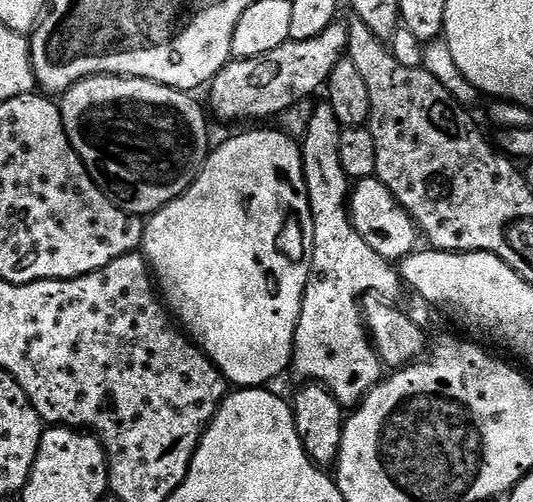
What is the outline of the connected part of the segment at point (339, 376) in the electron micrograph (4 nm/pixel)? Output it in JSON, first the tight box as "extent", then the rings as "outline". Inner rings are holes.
{"extent":[292,101,404,409],"outline":[[[322,101],[315,106],[312,117],[306,126],[305,135],[301,136],[300,146],[302,149],[302,168],[304,169],[304,177],[306,178],[306,192],[308,193],[308,201],[310,202],[310,216],[312,217],[312,229],[314,230],[314,248],[310,254],[310,276],[306,282],[306,292],[302,298],[302,312],[298,318],[298,328],[294,334],[294,358],[292,360],[292,371],[298,375],[303,375],[303,380],[313,381],[327,387],[332,393],[332,397],[336,397],[336,401],[344,409],[353,409],[362,402],[362,398],[376,386],[384,375],[384,364],[374,352],[374,345],[370,342],[370,337],[366,329],[366,324],[362,318],[361,302],[367,295],[377,295],[387,301],[393,300],[394,294],[398,290],[403,290],[404,284],[400,278],[400,271],[391,260],[380,257],[380,253],[376,253],[376,249],[372,249],[364,242],[364,237],[360,237],[360,233],[356,233],[356,229],[350,220],[350,193],[352,190],[351,180],[346,178],[344,169],[340,165],[340,135],[343,132],[340,121],[336,121],[336,113],[332,113],[329,103]]]}

